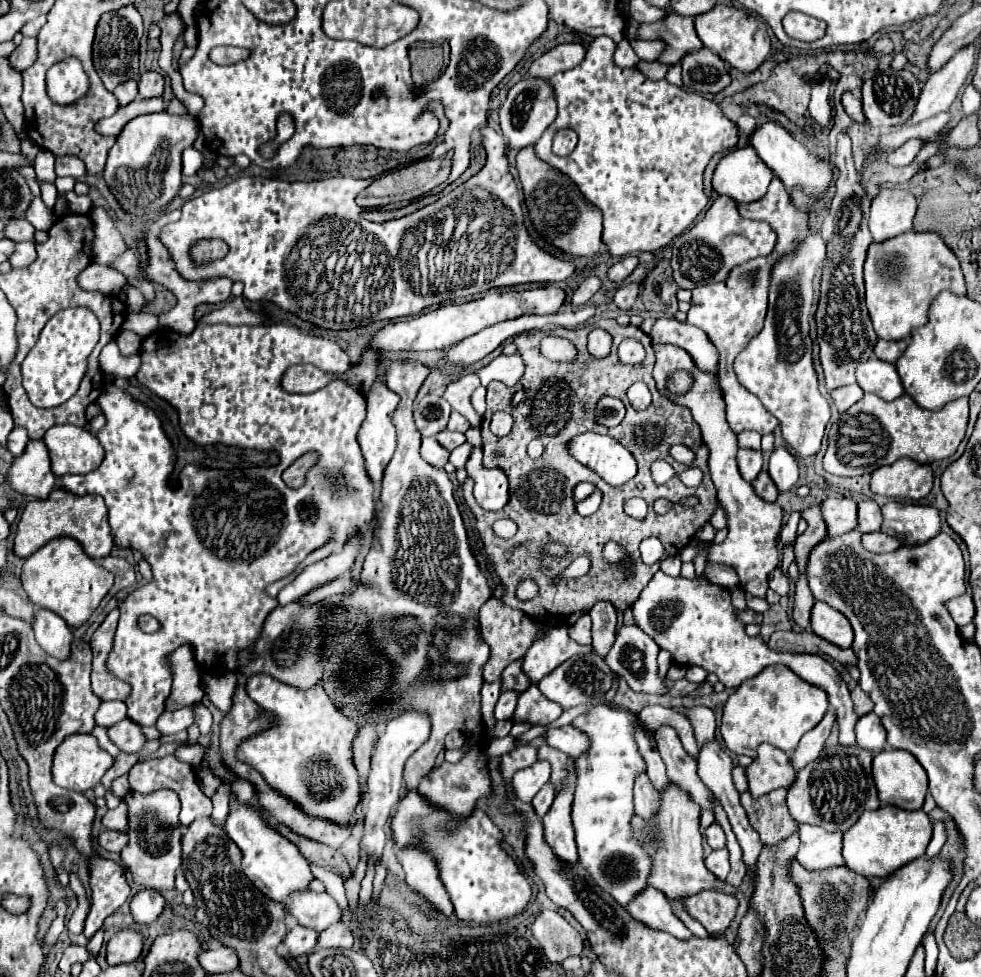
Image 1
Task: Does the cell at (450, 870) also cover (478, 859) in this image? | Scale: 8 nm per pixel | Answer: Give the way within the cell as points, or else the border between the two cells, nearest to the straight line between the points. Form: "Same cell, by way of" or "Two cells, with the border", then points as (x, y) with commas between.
Same cell, by way of (456, 858), (465, 856)

